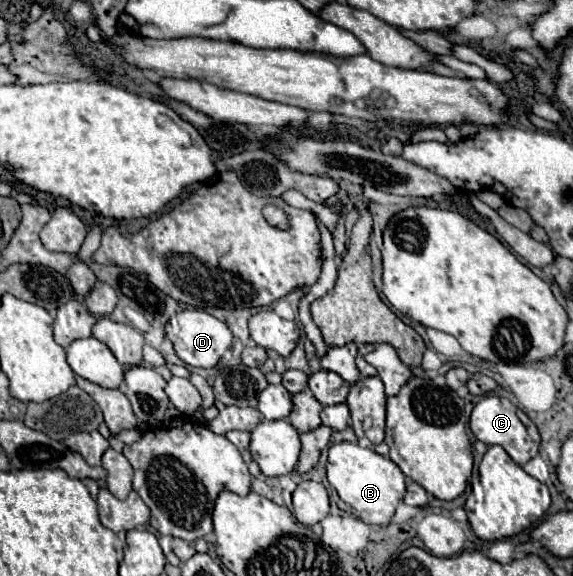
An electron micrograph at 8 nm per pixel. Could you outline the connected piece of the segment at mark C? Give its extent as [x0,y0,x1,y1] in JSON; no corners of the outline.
[469,395,541,465]

